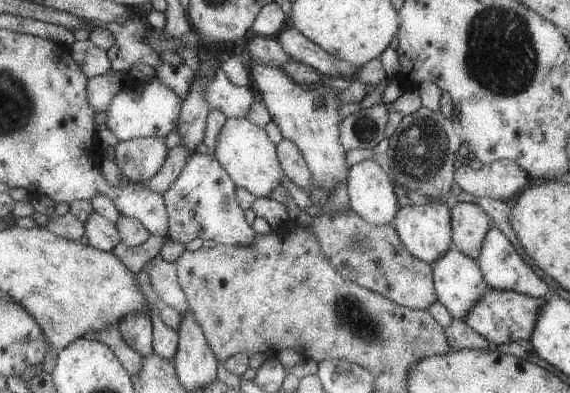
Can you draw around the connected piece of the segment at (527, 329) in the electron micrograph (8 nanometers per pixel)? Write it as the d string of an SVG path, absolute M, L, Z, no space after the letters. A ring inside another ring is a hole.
M486 286L485 293L469 310L469 313L466 313L463 321L475 333L495 344L511 343L517 339L527 341L533 331L538 310L545 302L545 297L532 298L517 292L497 291Z

